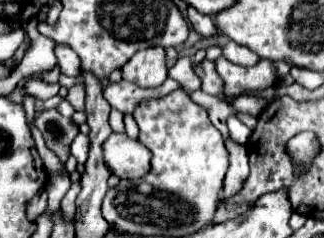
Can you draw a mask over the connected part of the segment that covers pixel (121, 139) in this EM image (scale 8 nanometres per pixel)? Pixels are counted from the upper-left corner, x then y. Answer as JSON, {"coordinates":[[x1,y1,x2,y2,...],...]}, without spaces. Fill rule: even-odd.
{"coordinates":[[111,133,103,143,105,163,119,179,139,179,151,169,151,151,127,135]]}

